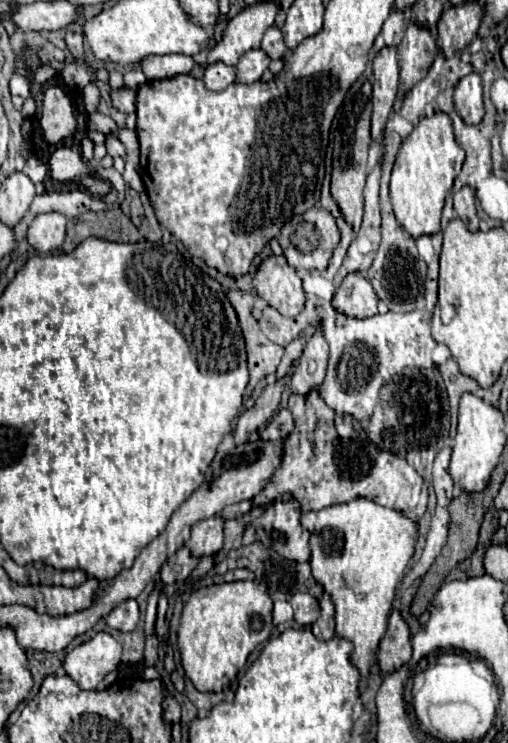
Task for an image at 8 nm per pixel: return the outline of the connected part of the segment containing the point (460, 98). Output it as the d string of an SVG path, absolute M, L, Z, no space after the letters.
M478 74L464 76L456 84L452 100L464 124L480 124L484 116L484 104L482 104L482 80Z

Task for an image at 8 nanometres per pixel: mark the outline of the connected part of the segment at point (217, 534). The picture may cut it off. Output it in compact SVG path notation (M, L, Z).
M212 516L206 520L200 520L192 526L192 534L186 540L186 546L192 556L212 556L222 548L224 532L222 532L222 518Z

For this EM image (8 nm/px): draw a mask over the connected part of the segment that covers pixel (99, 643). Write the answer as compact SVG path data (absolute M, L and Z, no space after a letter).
M98 632L66 656L64 670L80 688L94 690L112 670L116 670L120 656L122 646L108 632Z

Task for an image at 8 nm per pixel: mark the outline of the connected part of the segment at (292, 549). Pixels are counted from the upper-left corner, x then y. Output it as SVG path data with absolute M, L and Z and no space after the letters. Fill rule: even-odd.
M274 502L256 520L256 538L280 556L296 562L310 560L310 532L300 524L298 502Z

